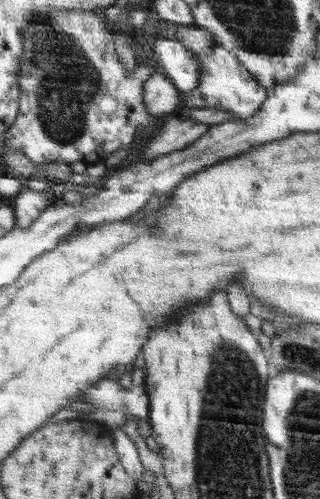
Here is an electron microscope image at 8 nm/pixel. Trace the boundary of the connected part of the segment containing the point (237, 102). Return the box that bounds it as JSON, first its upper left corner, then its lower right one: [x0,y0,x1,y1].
[175,25,265,121]

